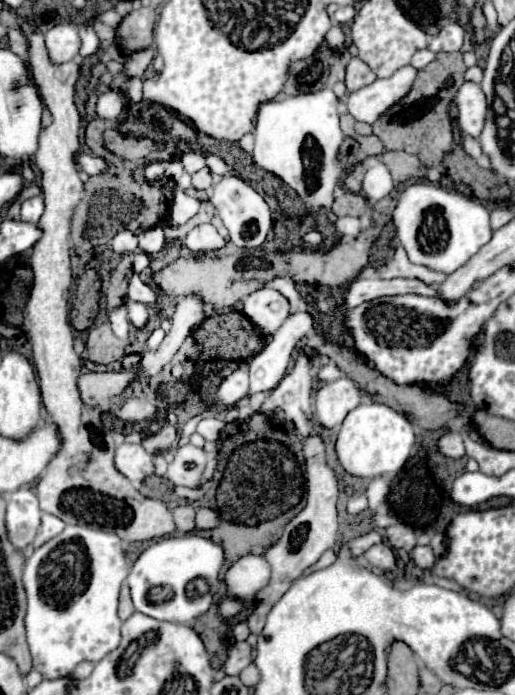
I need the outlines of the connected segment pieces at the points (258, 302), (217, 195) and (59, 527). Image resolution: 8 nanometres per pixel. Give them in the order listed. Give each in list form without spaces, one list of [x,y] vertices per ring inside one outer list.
[[[262,288],[246,296],[244,314],[260,328],[262,334],[274,334],[288,318],[288,300],[272,288]]]
[[[224,176],[210,194],[210,202],[216,208],[216,214],[222,218],[224,226],[230,232],[230,240],[240,248],[258,248],[266,240],[266,234],[272,230],[272,214],[262,194],[258,194],[248,182],[238,176]]]
[[[44,514],[44,516],[42,516],[42,524],[40,524],[40,528],[38,528],[38,538],[34,540],[32,546],[34,546],[34,548],[42,546],[42,544],[48,542],[50,538],[58,536],[64,528],[66,528],[66,524],[64,524],[60,518],[56,518],[56,516],[52,516],[52,514]]]

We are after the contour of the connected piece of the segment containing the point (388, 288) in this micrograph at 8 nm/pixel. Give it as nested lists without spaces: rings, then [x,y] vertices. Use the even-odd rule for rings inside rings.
[[[364,268],[360,276],[348,286],[342,308],[354,308],[362,302],[372,302],[374,298],[382,296],[398,296],[398,294],[422,294],[422,296],[434,296],[436,290],[426,286],[420,280],[408,280],[408,278],[378,278],[374,270]]]

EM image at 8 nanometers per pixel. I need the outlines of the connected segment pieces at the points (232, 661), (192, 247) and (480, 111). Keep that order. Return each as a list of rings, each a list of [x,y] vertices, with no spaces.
[[[236,642],[236,646],[228,652],[224,672],[226,676],[238,676],[250,662],[252,662],[252,646],[248,642]]]
[[[200,224],[186,234],[184,244],[190,252],[200,254],[200,252],[210,252],[210,250],[222,248],[224,238],[218,234],[218,230],[212,224]]]
[[[464,82],[456,94],[456,106],[458,106],[458,126],[464,134],[478,138],[484,122],[488,104],[482,94],[482,88],[474,82]]]

